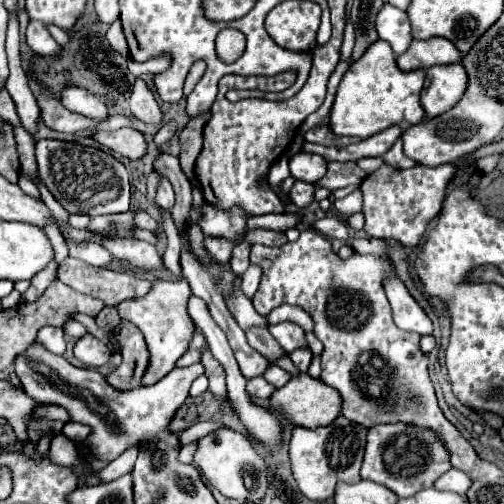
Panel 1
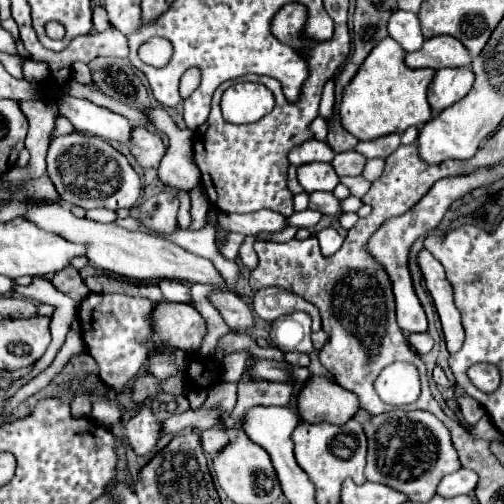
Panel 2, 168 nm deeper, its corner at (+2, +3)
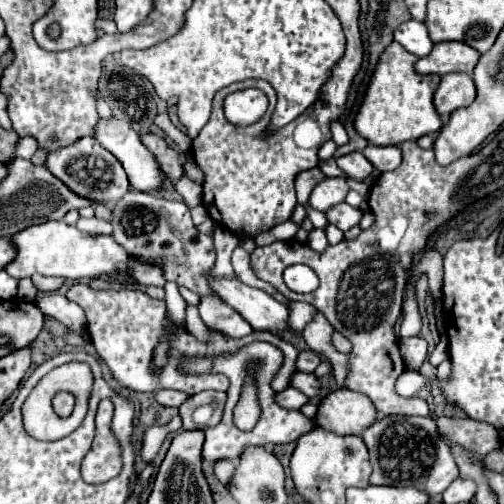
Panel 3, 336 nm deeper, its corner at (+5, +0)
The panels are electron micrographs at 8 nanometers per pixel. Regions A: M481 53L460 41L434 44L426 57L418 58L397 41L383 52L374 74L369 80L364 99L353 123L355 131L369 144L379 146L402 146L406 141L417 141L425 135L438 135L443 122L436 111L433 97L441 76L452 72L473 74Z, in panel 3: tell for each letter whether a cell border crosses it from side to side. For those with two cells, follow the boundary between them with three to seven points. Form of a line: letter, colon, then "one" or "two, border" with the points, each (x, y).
A: two, border (418, 58), (414, 64), (418, 72), (435, 73), (440, 76)

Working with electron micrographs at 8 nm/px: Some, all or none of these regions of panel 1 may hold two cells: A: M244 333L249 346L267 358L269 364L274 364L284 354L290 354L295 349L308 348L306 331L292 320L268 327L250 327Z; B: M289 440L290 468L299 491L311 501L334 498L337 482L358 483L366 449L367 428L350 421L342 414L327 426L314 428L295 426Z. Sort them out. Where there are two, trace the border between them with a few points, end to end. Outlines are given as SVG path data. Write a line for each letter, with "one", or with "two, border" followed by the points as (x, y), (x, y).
A: two, border (268, 327), (268, 331), (284, 353)
B: one

